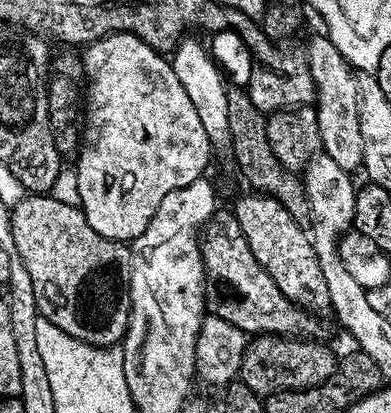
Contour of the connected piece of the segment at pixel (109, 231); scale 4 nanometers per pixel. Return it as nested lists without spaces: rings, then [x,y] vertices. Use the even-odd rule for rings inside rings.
[[[113,32],[109,36],[103,36],[99,40],[84,47],[83,70],[87,78],[85,88],[85,101],[83,104],[83,127],[81,130],[80,146],[77,150],[77,194],[79,196],[79,206],[86,216],[95,233],[99,233],[105,238],[113,238],[130,242],[149,226],[149,222],[157,214],[157,206],[165,198],[165,194],[173,194],[173,190],[181,190],[181,186],[189,186],[189,182],[204,179],[207,163],[213,155],[213,147],[209,138],[205,134],[205,129],[201,126],[200,115],[197,114],[196,107],[189,100],[189,95],[185,94],[185,89],[181,82],[177,80],[177,75],[172,68],[172,61],[162,52],[156,52],[149,47],[144,40],[137,38],[131,32]]]

